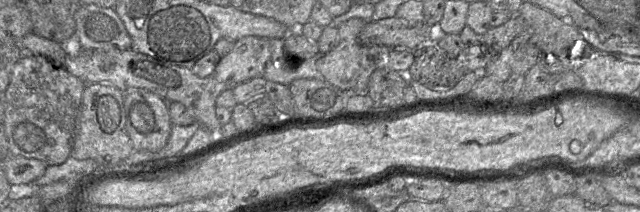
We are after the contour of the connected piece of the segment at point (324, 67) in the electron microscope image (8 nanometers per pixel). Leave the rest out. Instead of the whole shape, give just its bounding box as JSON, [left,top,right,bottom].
[316,18,391,94]

